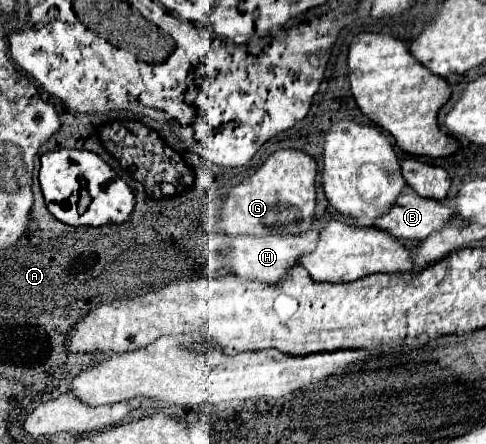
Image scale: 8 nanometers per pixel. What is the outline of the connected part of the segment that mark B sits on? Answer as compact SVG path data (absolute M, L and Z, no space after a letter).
M405 191L393 207L373 221L373 225L397 239L423 239L439 229L439 225L445 225L447 217L451 217L451 209L441 201Z

